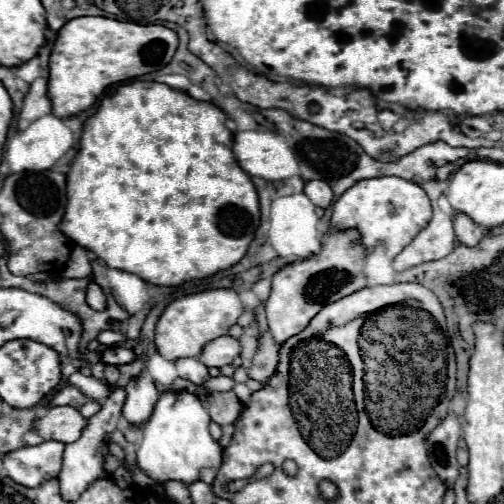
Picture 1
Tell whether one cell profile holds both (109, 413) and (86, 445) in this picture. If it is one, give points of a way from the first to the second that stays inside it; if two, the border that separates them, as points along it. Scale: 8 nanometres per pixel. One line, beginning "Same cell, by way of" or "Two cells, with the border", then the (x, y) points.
Same cell, by way of (96, 430)

